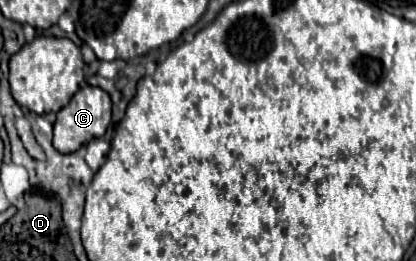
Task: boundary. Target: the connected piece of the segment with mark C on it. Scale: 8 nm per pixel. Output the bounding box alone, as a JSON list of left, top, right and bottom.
[53,85,111,153]

